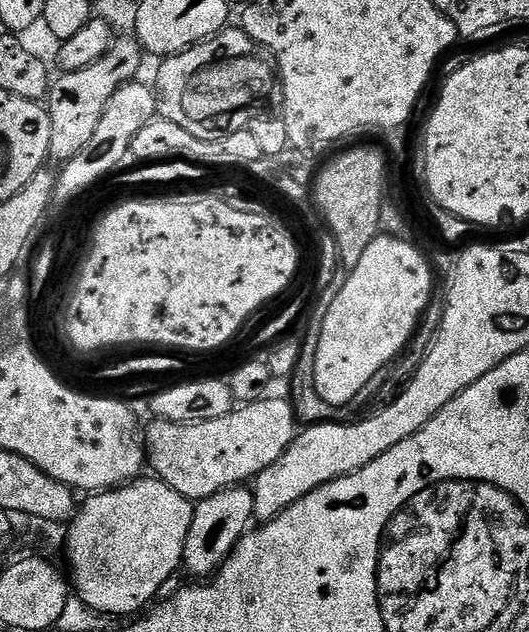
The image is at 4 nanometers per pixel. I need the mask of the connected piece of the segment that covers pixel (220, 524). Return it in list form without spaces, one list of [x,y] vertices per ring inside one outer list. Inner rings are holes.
[[[247,487],[222,489],[217,491],[217,495],[209,495],[204,501],[198,502],[193,511],[189,535],[185,535],[182,568],[195,576],[192,578],[210,578],[235,550],[243,534],[248,532],[254,517],[253,495]]]

